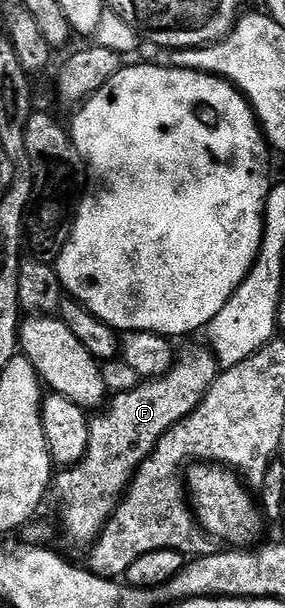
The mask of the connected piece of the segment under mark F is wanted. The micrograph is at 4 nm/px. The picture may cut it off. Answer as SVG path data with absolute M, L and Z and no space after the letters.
M210 346L187 347L180 350L175 356L175 364L163 375L157 375L154 379L140 381L129 393L111 395L109 402L98 413L92 414L89 419L89 447L85 449L85 457L81 457L79 463L60 470L53 479L53 499L59 502L59 523L63 526L63 535L75 547L90 548L91 544L99 538L103 527L107 524L115 506L123 498L124 491L131 483L131 478L139 471L139 467L153 453L157 441L177 425L205 397L205 393L213 385L213 381L220 373L219 362L215 360L215 354Z

